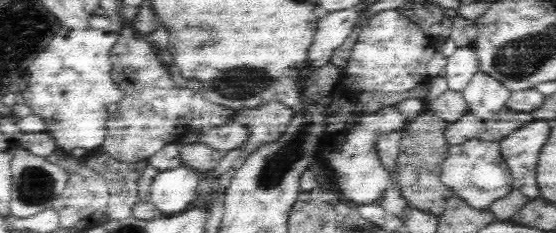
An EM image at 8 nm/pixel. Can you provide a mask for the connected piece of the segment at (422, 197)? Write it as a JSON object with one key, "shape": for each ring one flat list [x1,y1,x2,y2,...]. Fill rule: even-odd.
{"shape":[[424,113,419,115,403,129,403,141,399,147,399,159,395,161,394,181,401,196,410,207,417,210,439,216,443,213,447,199,454,193,445,185,442,185,440,173,447,151,450,145,444,136,446,123,433,115]]}

